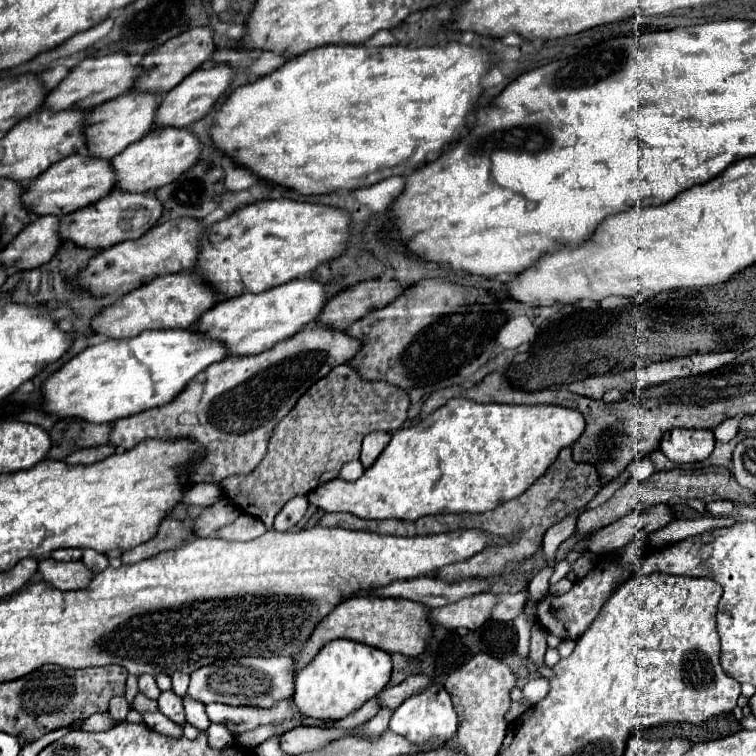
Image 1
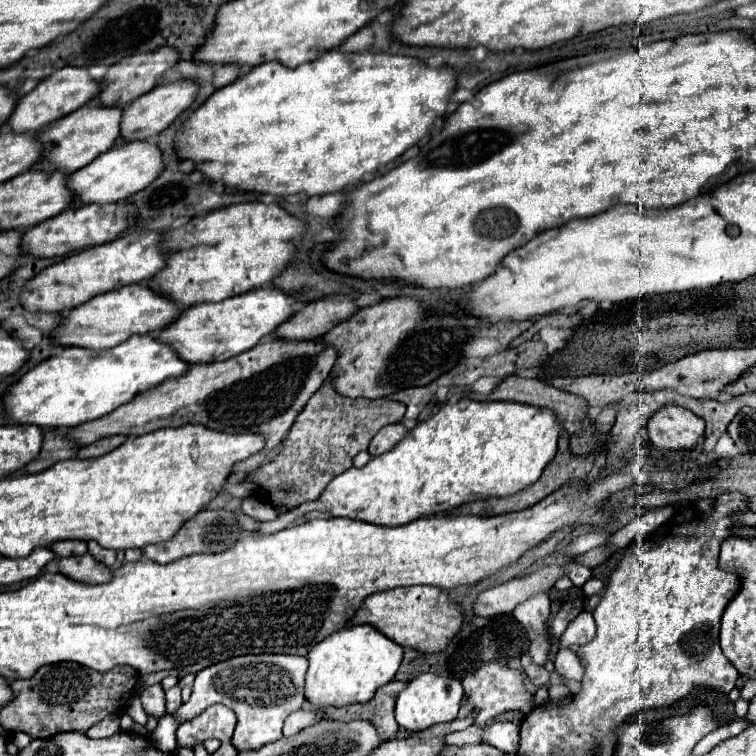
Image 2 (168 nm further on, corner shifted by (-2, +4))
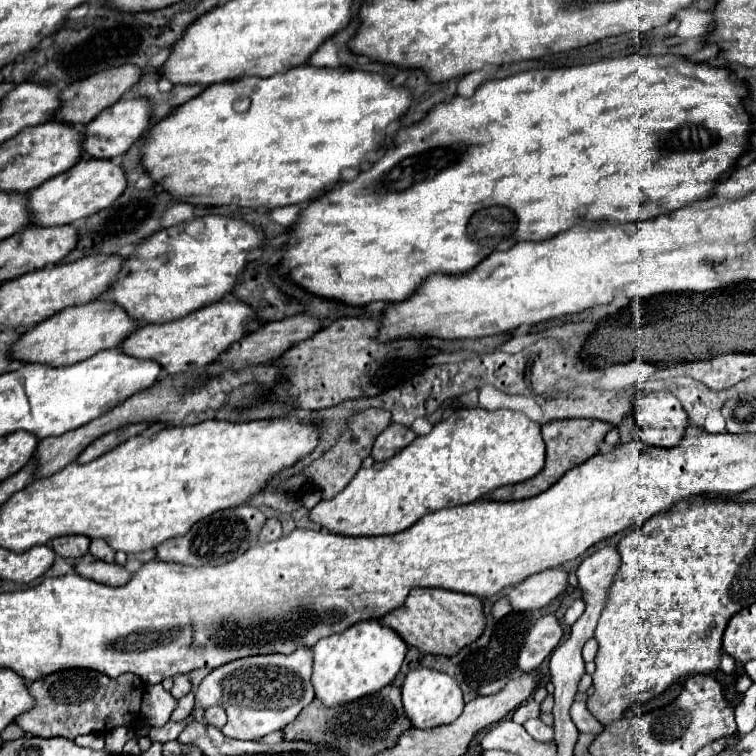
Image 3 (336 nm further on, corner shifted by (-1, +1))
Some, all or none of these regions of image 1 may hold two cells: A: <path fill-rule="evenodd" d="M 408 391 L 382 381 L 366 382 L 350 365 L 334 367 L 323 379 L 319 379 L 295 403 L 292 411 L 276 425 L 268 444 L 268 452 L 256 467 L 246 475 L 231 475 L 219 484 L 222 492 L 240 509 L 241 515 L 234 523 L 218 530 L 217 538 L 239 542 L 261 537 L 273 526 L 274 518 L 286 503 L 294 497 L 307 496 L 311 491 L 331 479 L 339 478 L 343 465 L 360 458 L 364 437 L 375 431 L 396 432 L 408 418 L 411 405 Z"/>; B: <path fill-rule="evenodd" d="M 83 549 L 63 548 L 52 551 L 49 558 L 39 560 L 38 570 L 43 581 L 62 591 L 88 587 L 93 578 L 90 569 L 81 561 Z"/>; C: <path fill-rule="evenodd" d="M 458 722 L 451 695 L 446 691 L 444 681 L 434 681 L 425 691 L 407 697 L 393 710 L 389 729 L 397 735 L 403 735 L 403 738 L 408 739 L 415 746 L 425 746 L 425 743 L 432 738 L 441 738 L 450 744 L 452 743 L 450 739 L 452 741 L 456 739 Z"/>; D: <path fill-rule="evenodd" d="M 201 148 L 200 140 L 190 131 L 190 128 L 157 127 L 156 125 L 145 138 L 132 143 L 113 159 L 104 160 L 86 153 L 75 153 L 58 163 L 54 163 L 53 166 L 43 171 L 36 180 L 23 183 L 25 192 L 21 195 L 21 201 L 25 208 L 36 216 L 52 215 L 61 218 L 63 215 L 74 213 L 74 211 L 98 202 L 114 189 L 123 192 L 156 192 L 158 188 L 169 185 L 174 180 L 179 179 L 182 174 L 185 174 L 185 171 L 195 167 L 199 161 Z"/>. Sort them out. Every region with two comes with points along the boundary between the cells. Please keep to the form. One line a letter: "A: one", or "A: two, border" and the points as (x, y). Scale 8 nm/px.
A: two, border (241, 513), (245, 512), (257, 517), (268, 529)
B: two, border (49, 558), (62, 561), (80, 560)
C: one
D: two, border (109, 160), (116, 176), (114, 188)

